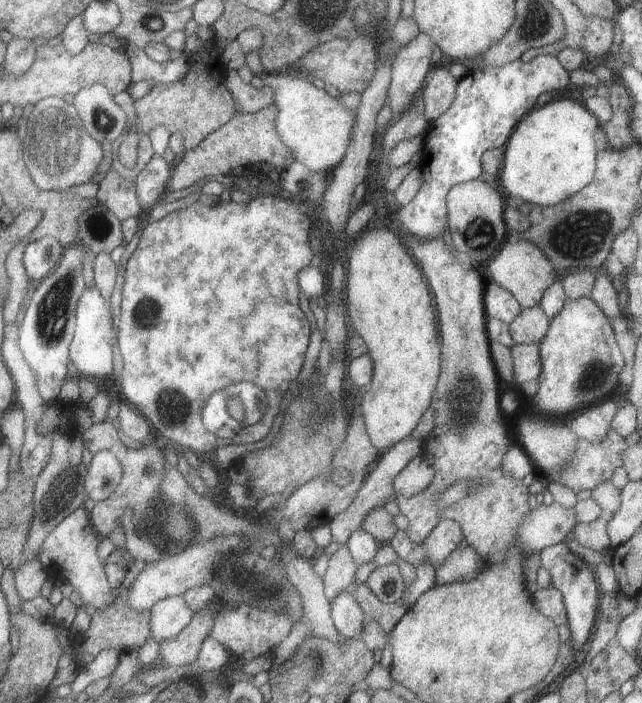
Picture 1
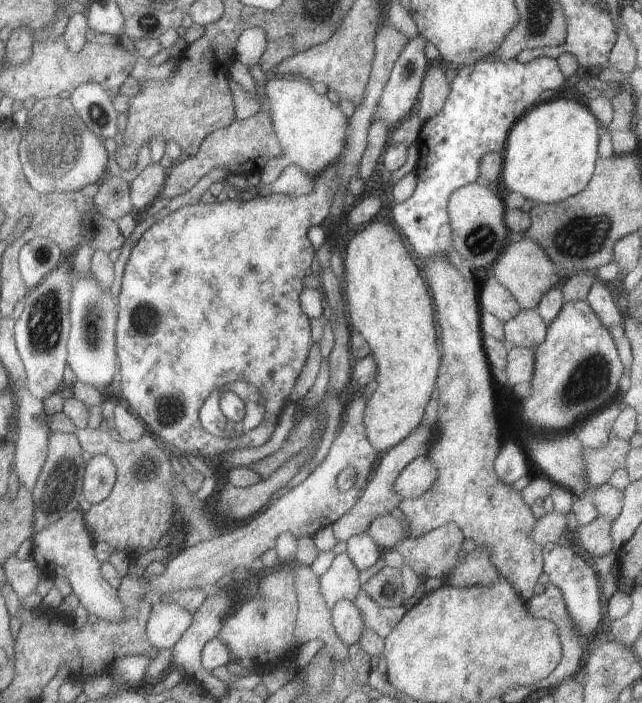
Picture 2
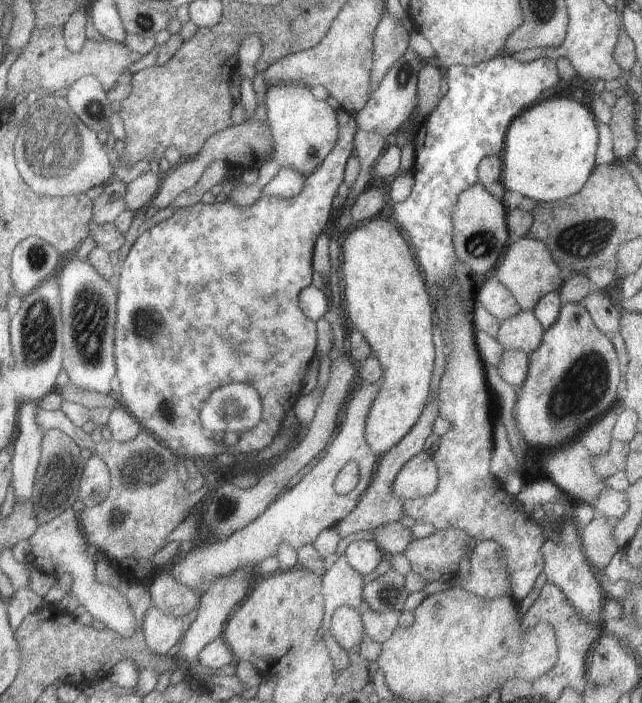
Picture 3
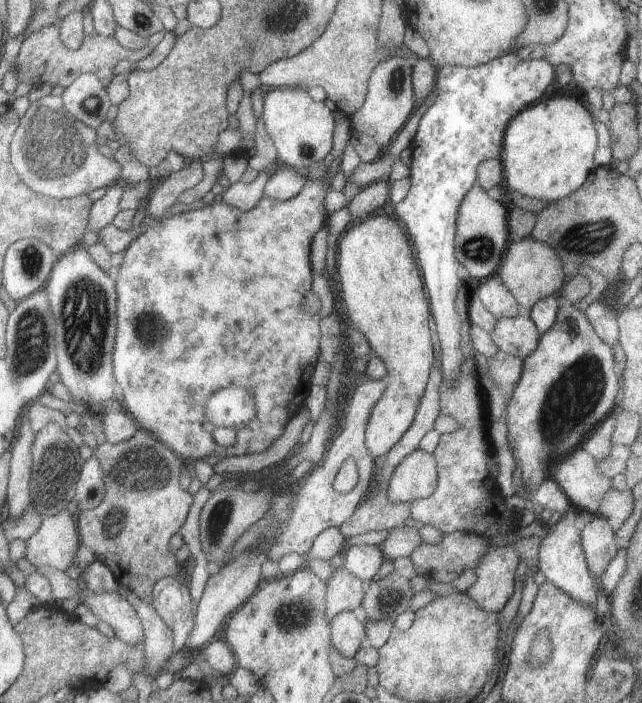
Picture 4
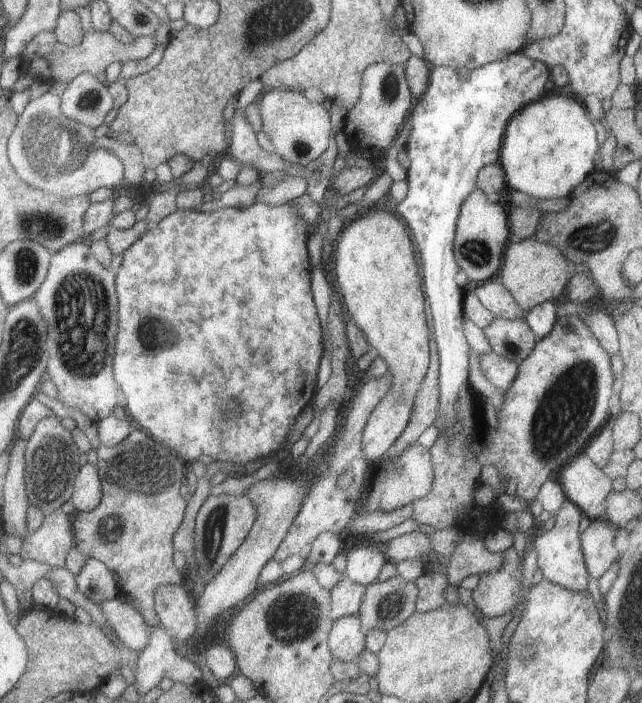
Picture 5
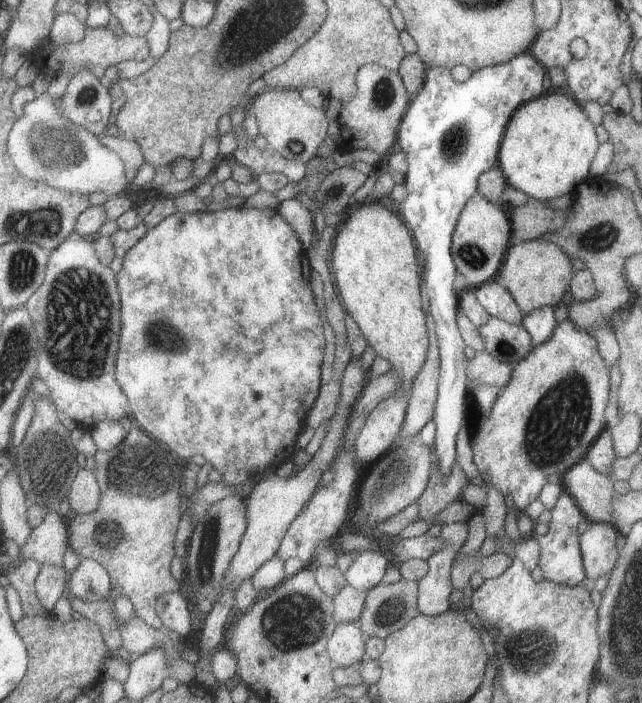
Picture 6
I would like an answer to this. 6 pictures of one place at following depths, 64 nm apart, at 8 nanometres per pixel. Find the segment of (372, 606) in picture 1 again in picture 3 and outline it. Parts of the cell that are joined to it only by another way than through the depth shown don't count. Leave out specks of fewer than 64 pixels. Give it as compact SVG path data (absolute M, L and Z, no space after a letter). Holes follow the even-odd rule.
M363 598L357 604L357 610L361 612L361 622L367 636L373 636L377 642L385 642L389 634L399 626L399 618L403 610L389 610L389 612L375 612Z

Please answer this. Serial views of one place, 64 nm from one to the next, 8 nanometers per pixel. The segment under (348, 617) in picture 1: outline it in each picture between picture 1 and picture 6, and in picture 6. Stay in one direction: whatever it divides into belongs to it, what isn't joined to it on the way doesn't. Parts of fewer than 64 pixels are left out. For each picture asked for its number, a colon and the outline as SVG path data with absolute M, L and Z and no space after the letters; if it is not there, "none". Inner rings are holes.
2: M337 600L335 606L329 610L331 612L331 622L337 638L349 648L351 644L357 644L363 630L367 628L363 622L361 612L357 606L349 600Z
3: M339 604L335 610L333 610L333 616L331 616L331 630L329 630L335 638L335 642L339 646L343 646L347 652L359 642L363 640L365 636L365 628L363 628L363 622L361 622L361 612L353 606L345 606L345 604Z
4: M341 610L337 612L331 622L331 644L349 658L355 658L355 652L365 644L365 626L359 612Z
5: M339 616L333 620L329 632L329 652L345 662L355 662L355 656L365 650L367 632L359 622L359 616Z
6: M359 620L335 626L333 634L327 640L327 654L333 660L333 666L347 668L357 664L365 656L365 636L359 626Z

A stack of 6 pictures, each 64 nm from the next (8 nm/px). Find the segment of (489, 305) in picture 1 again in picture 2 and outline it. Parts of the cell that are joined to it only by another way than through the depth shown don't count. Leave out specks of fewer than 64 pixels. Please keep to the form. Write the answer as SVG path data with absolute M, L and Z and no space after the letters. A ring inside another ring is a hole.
M493 274L487 276L487 282L483 282L479 290L481 310L493 314L497 320L509 322L521 312L521 306L517 304L513 294L505 286L501 286Z

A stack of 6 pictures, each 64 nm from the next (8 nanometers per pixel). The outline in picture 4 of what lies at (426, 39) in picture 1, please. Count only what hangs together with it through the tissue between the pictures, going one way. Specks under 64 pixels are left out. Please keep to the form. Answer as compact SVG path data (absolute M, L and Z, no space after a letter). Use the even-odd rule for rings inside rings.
M409 56L391 58L389 62L383 62L373 68L367 84L367 98L363 106L351 114L353 132L373 136L379 146L387 146L393 142L393 138L401 132L401 128L409 122L413 112L417 110L413 84L411 84L411 72L413 72L415 60Z

